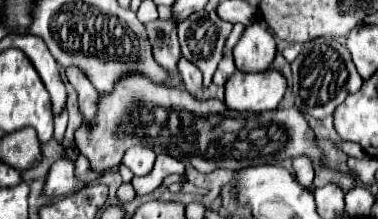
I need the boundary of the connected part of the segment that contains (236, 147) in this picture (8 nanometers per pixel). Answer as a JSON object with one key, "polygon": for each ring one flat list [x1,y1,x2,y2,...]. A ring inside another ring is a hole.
{"polygon":[[136,71,122,75,110,93,100,93,96,105,94,121,82,123,74,133,78,151,88,157,94,171,118,167,124,151,140,143,156,153,166,151,166,155,190,163,202,173,210,173,218,167,238,171,274,159,307,155,312,160,316,188,336,183,346,193,356,186,349,173,337,172,320,163,322,151,315,143,315,134,296,107,264,113,228,111,218,99,196,99,182,89,162,87]]}

